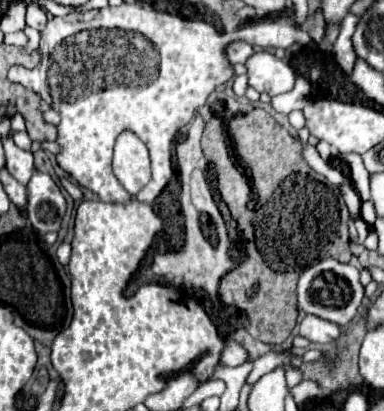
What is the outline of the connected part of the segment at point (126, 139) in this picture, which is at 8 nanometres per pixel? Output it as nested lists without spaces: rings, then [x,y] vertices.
[[[122,132],[114,150],[122,154],[118,168],[120,184],[128,194],[138,194],[138,190],[142,190],[142,186],[150,180],[150,160],[144,142],[132,132]]]

